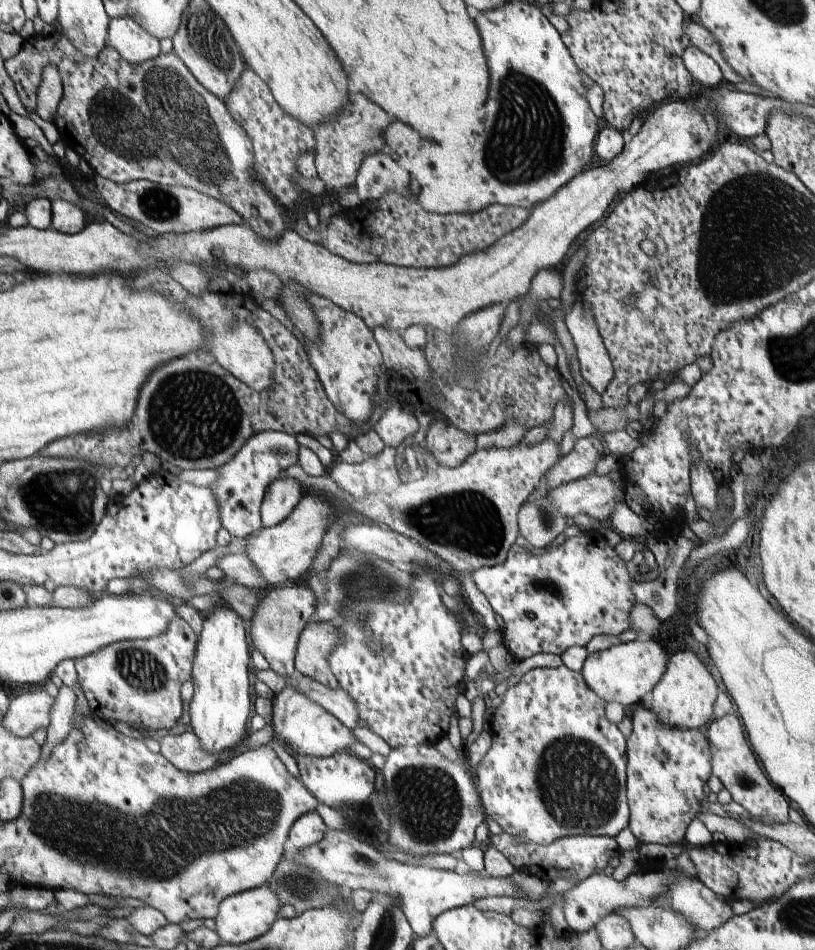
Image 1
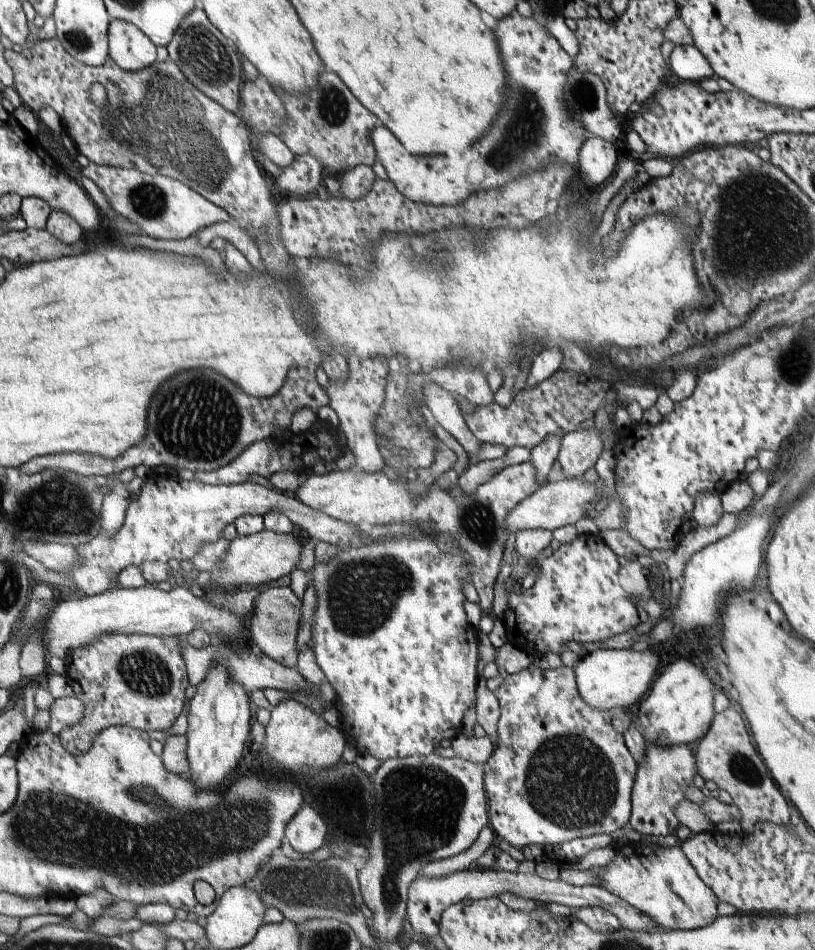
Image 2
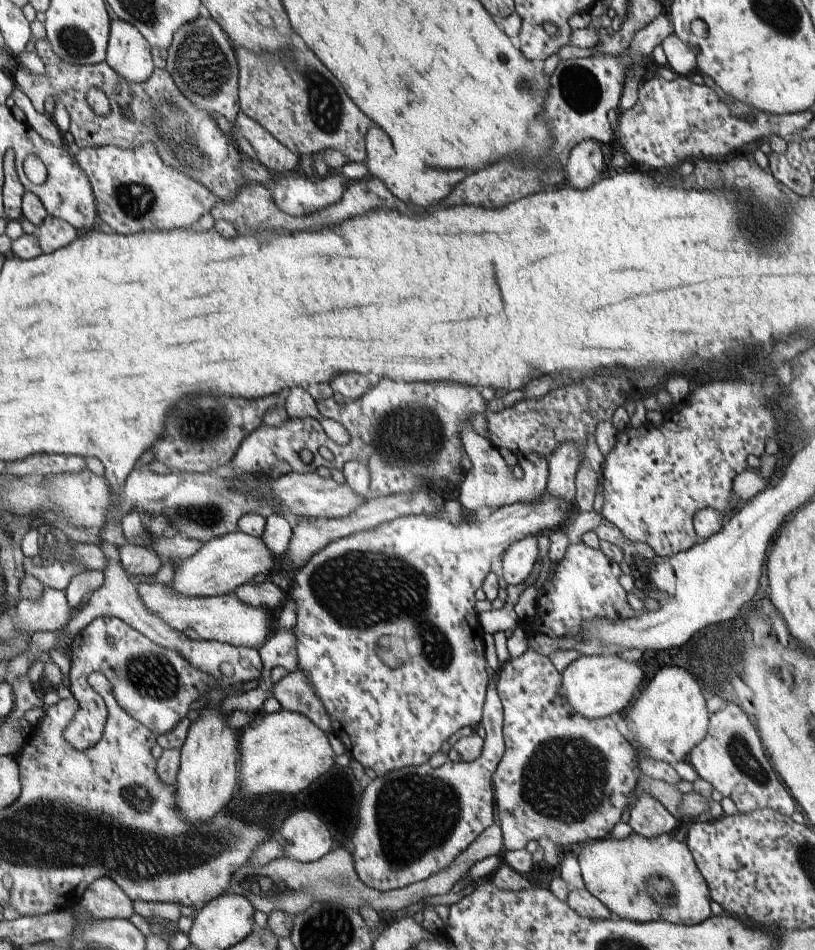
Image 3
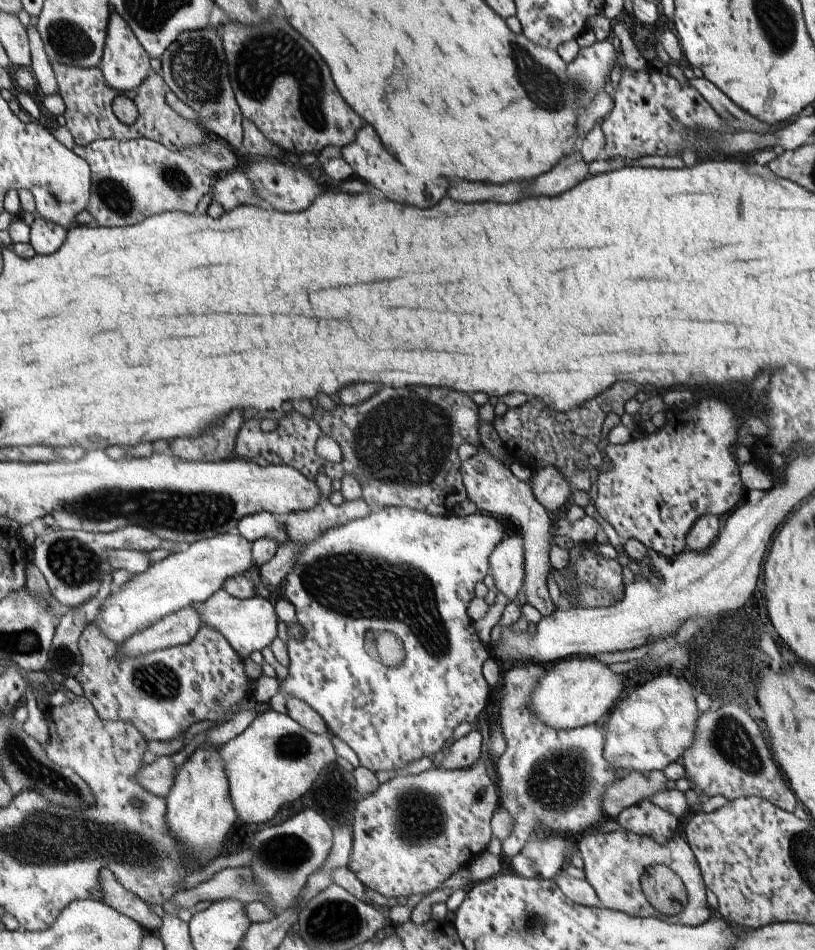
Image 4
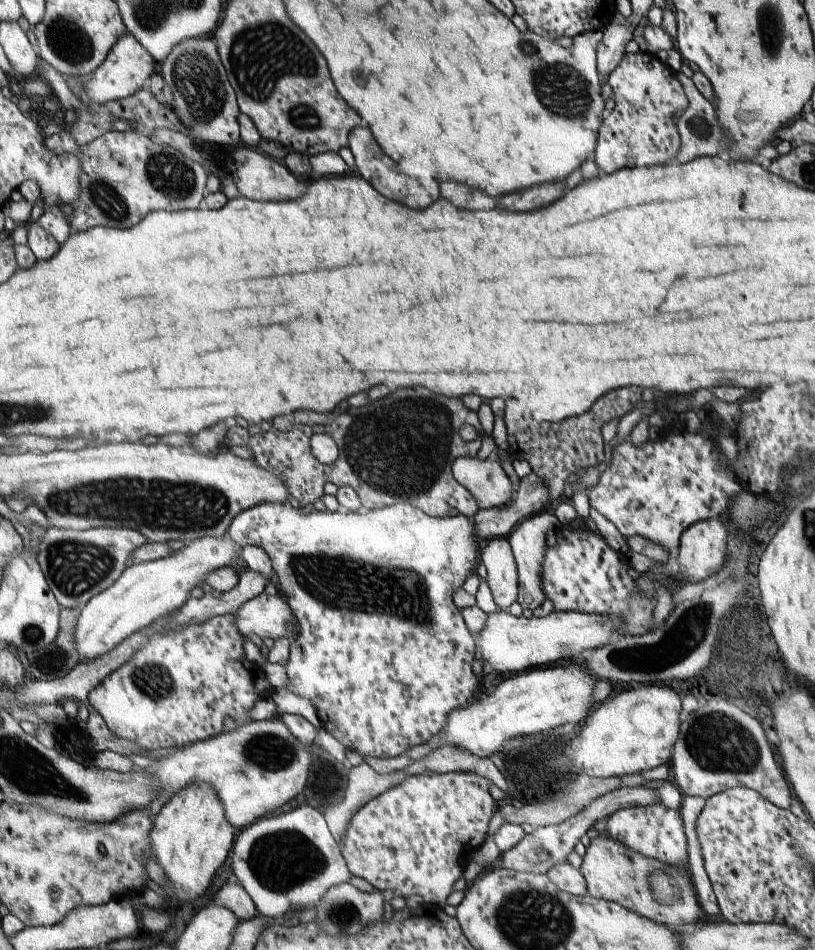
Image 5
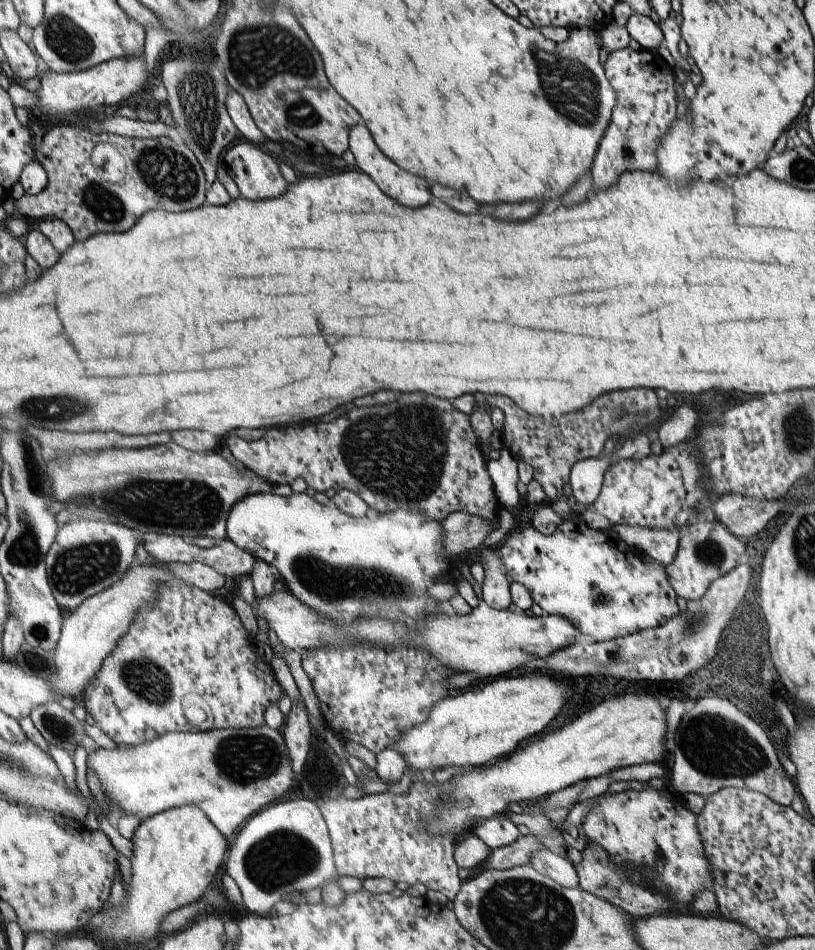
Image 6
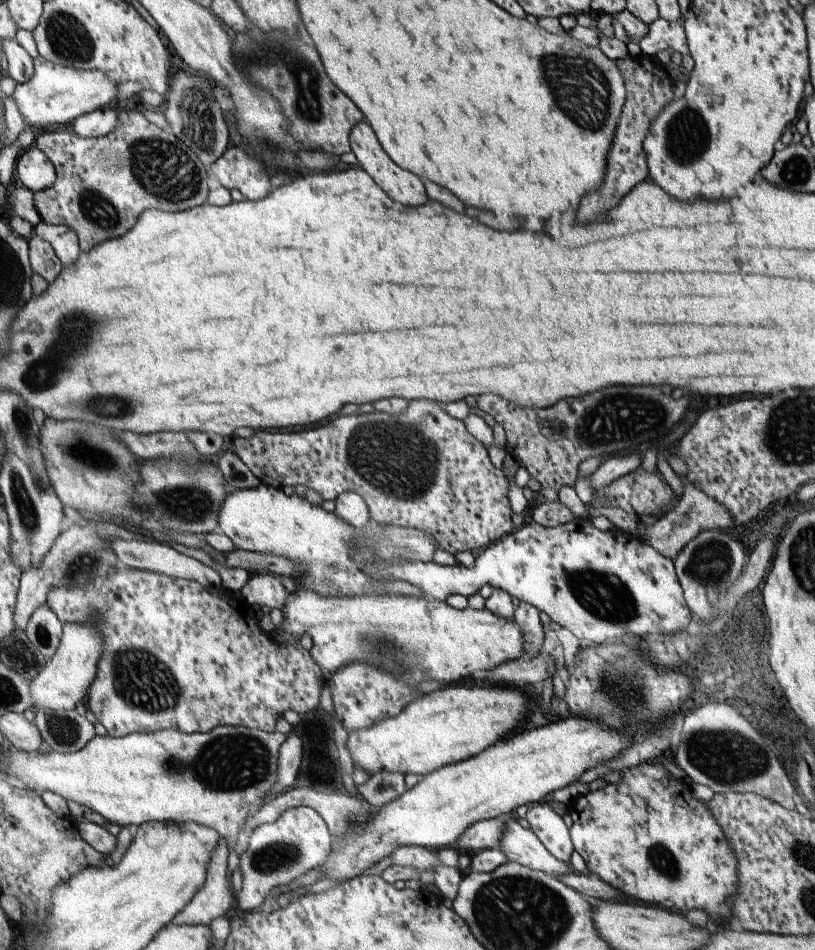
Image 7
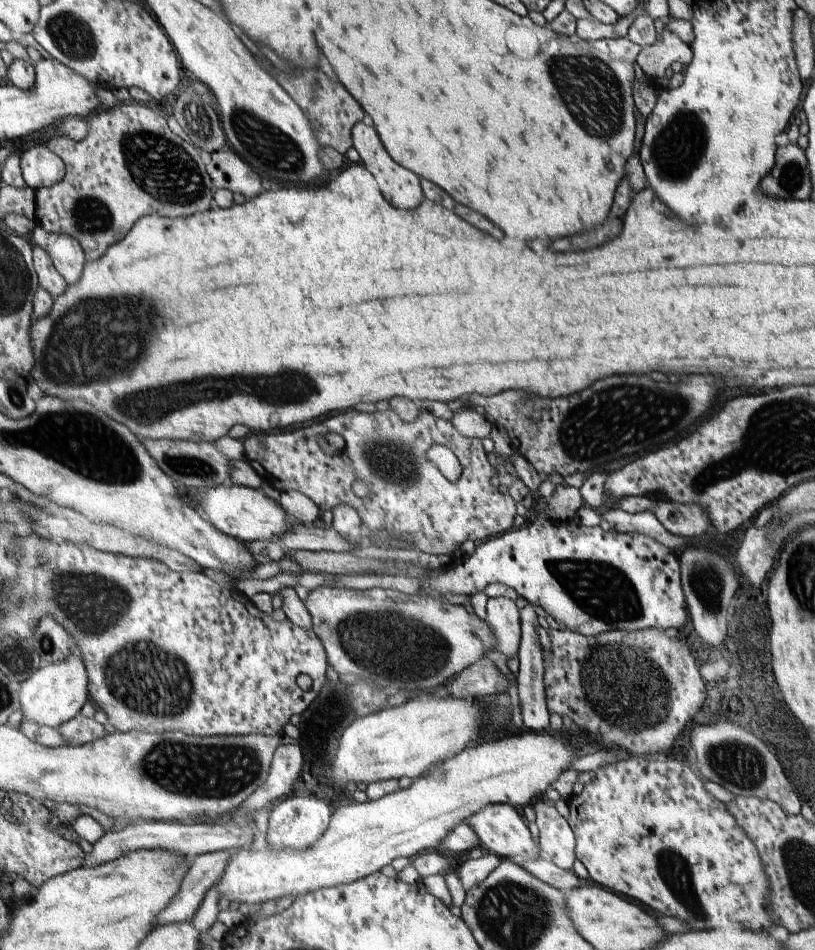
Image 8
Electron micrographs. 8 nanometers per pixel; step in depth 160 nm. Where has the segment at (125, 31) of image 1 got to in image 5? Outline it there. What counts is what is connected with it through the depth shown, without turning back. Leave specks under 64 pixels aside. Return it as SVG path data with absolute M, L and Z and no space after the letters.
M132 33L123 34L115 46L108 51L108 58L102 66L88 76L88 80L82 80L86 96L98 104L104 104L134 94L145 86L146 78L153 74L154 60L152 57L147 48L144 48L144 45L140 44Z

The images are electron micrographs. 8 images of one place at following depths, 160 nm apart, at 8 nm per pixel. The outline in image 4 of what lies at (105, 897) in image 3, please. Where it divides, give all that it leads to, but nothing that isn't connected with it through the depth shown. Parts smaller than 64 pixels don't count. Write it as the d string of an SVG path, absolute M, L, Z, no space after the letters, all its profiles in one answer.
M103 870L99 876L101 900L119 913L135 920L142 928L154 933L161 926L161 915L158 910L147 905L133 892L126 890L111 870Z

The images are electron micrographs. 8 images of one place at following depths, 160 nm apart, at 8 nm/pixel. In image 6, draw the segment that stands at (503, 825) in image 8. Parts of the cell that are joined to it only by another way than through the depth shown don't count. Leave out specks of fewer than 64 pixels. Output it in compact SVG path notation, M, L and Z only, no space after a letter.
M544 848L536 851L528 864L543 873L545 877L551 877L559 885L569 889L579 886L578 870L567 856L560 856L560 854Z

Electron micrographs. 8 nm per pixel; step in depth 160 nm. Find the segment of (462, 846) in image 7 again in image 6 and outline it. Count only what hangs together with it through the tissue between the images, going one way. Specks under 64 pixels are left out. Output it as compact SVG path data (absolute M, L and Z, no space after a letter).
M506 814L490 817L477 823L471 829L472 837L478 837L491 850L501 849L521 837L518 827Z

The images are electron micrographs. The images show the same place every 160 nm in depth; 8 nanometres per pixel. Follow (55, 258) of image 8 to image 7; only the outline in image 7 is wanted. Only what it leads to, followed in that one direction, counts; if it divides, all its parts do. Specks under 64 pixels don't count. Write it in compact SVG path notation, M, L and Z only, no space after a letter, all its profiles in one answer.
M41 220L33 228L33 232L52 245L64 267L75 264L79 258L81 253L79 236L69 226L49 225Z

